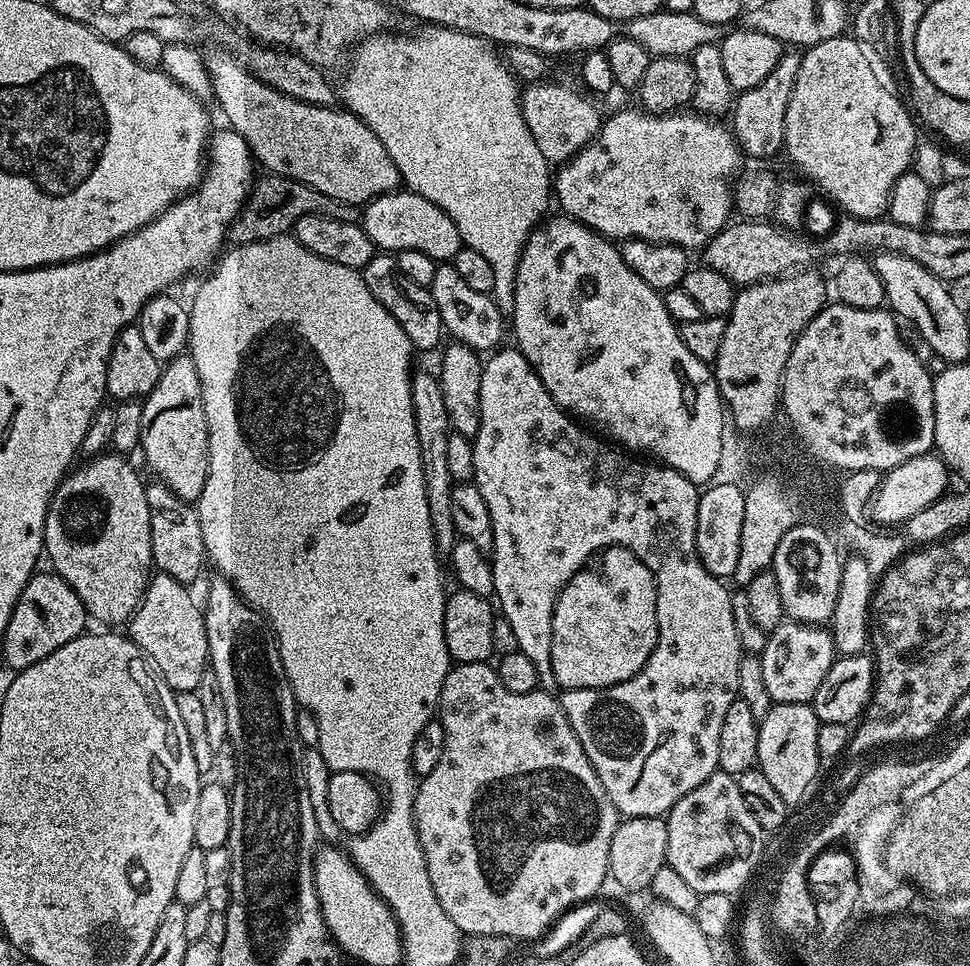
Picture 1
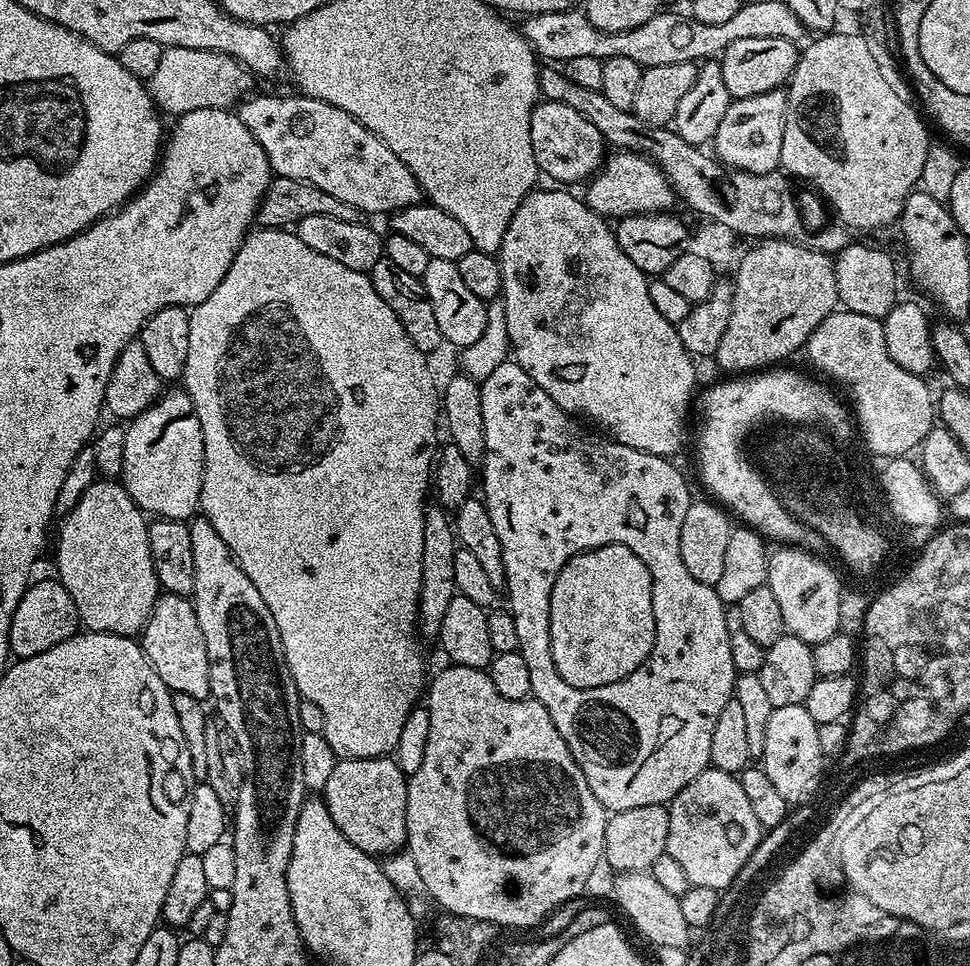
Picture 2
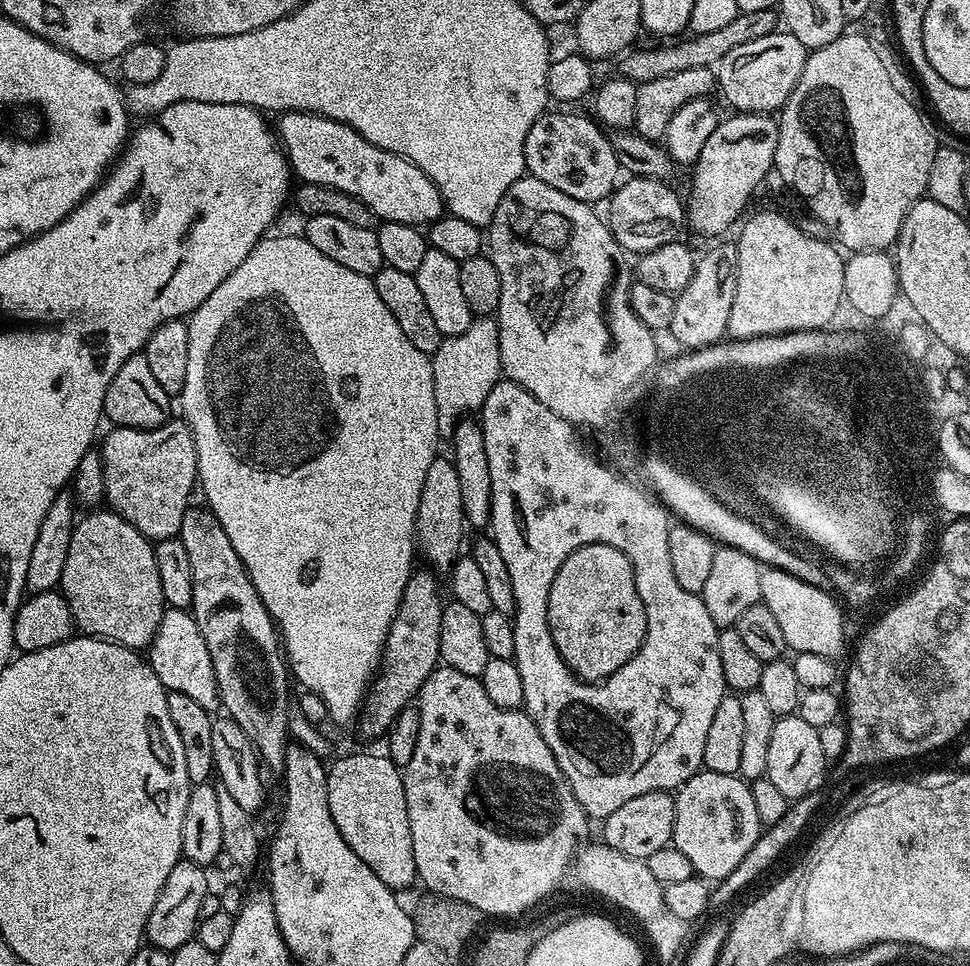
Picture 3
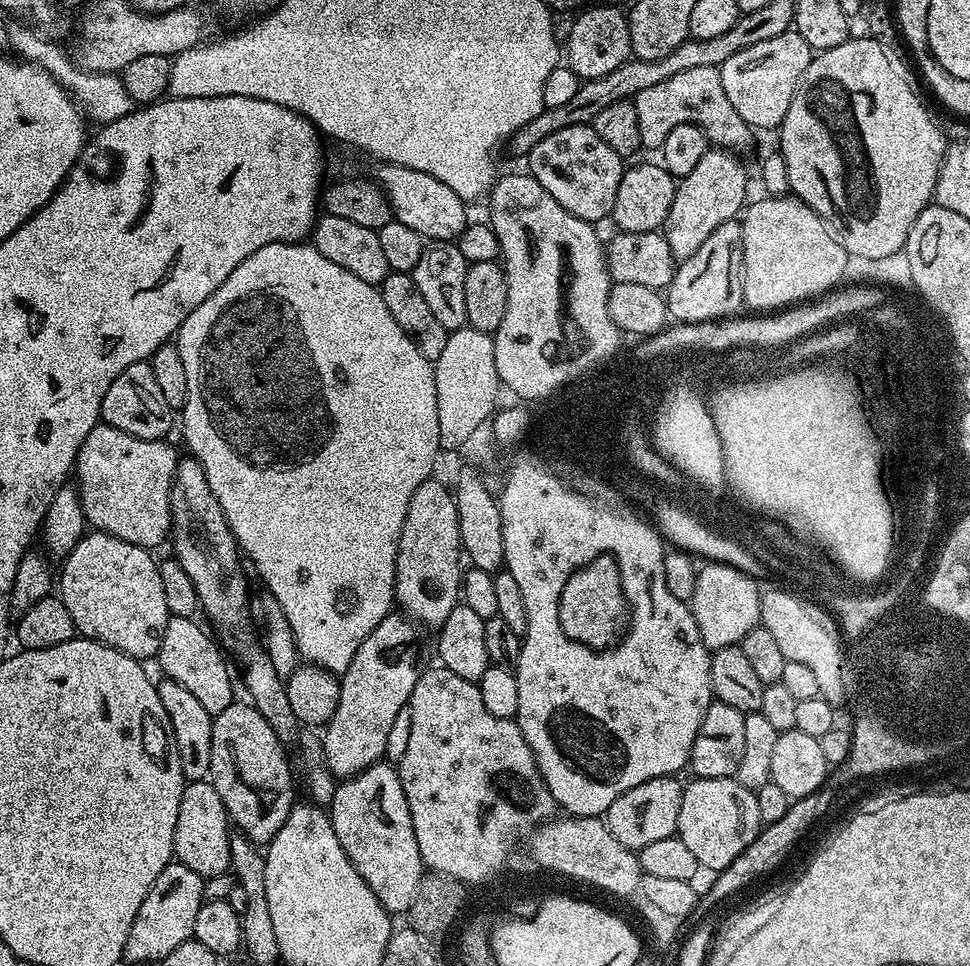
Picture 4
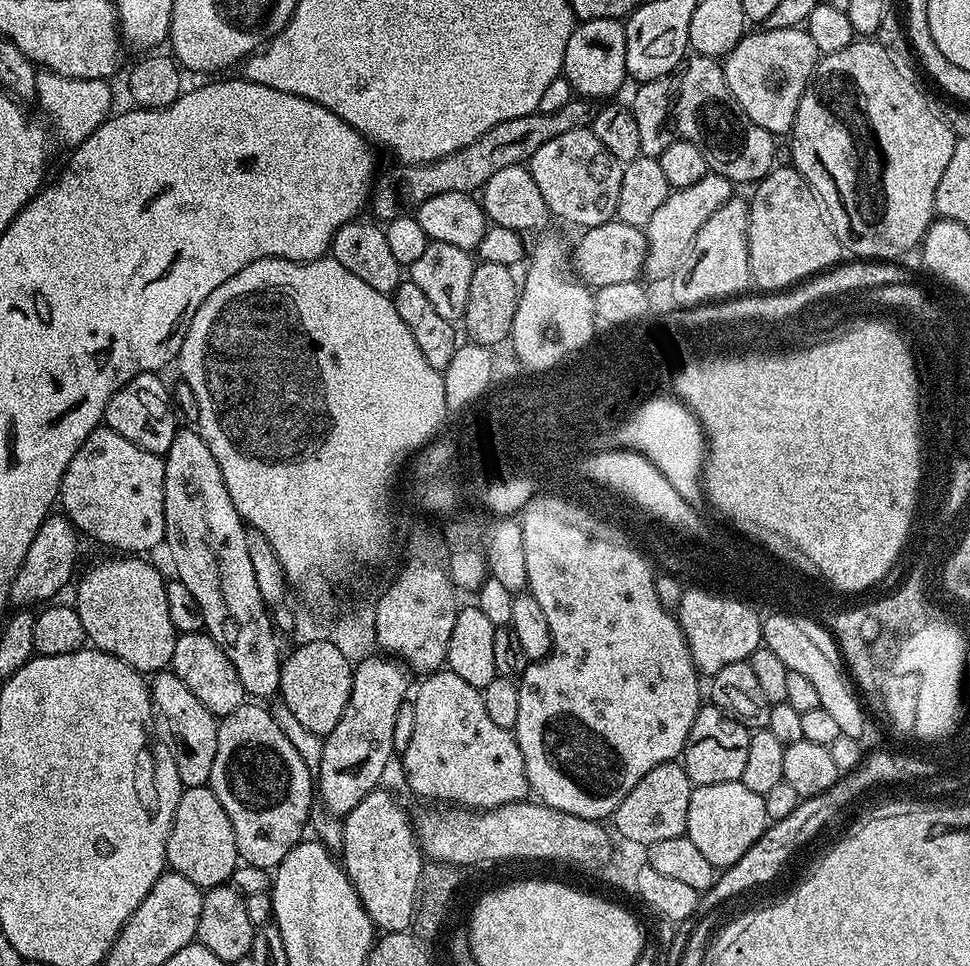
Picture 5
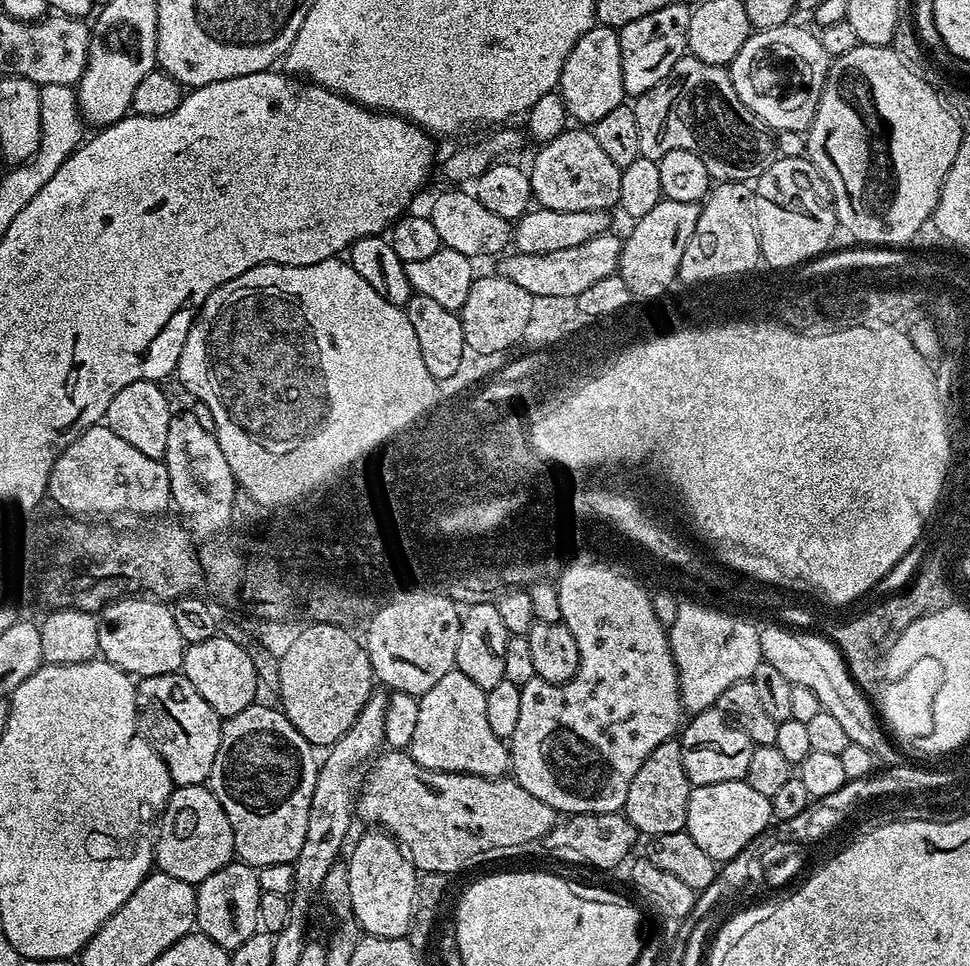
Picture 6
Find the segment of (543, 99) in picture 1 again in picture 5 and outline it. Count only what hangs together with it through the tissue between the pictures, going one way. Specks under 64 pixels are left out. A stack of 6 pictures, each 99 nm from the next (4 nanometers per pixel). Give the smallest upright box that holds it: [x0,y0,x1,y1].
[526,128,624,230]

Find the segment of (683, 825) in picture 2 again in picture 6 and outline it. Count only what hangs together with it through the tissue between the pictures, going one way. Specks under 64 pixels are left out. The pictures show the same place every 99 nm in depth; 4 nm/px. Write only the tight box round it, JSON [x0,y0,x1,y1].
[686,779,773,862]

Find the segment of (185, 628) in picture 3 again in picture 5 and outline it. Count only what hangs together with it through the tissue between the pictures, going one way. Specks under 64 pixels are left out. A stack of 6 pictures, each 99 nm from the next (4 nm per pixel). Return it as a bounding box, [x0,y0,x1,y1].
[170,631,246,718]

